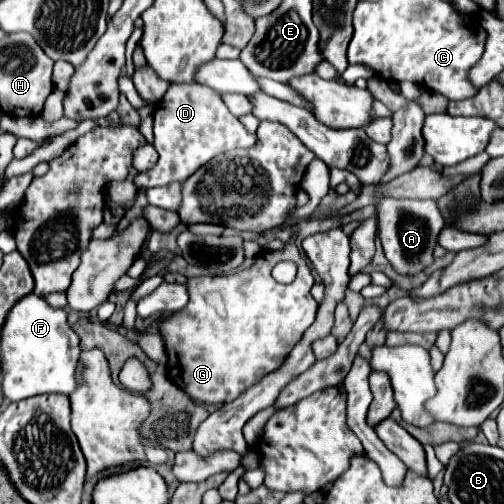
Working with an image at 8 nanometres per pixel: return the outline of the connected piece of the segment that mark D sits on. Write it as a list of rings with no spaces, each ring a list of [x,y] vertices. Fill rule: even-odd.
[[[172,84],[164,98],[154,108],[154,148],[160,154],[156,168],[142,172],[134,178],[138,188],[168,186],[172,182],[184,182],[198,168],[210,162],[214,156],[236,148],[250,148],[256,142],[254,134],[248,134],[236,116],[226,108],[222,94],[202,84]]]

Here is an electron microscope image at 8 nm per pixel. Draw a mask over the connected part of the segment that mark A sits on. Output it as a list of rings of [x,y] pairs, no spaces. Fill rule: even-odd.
[[[392,196],[378,198],[378,238],[382,242],[384,254],[398,274],[414,276],[424,272],[426,266],[434,262],[434,248],[438,246],[438,236],[446,226],[436,200],[404,200]]]

